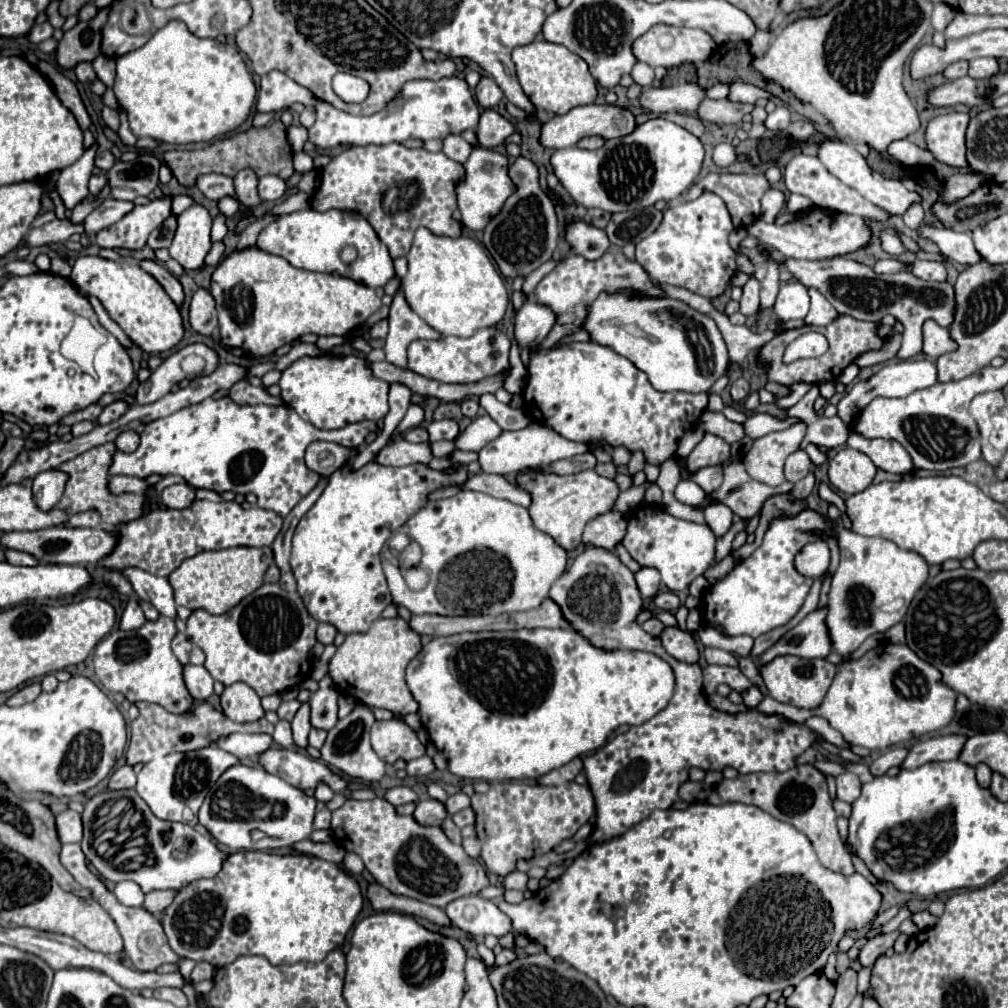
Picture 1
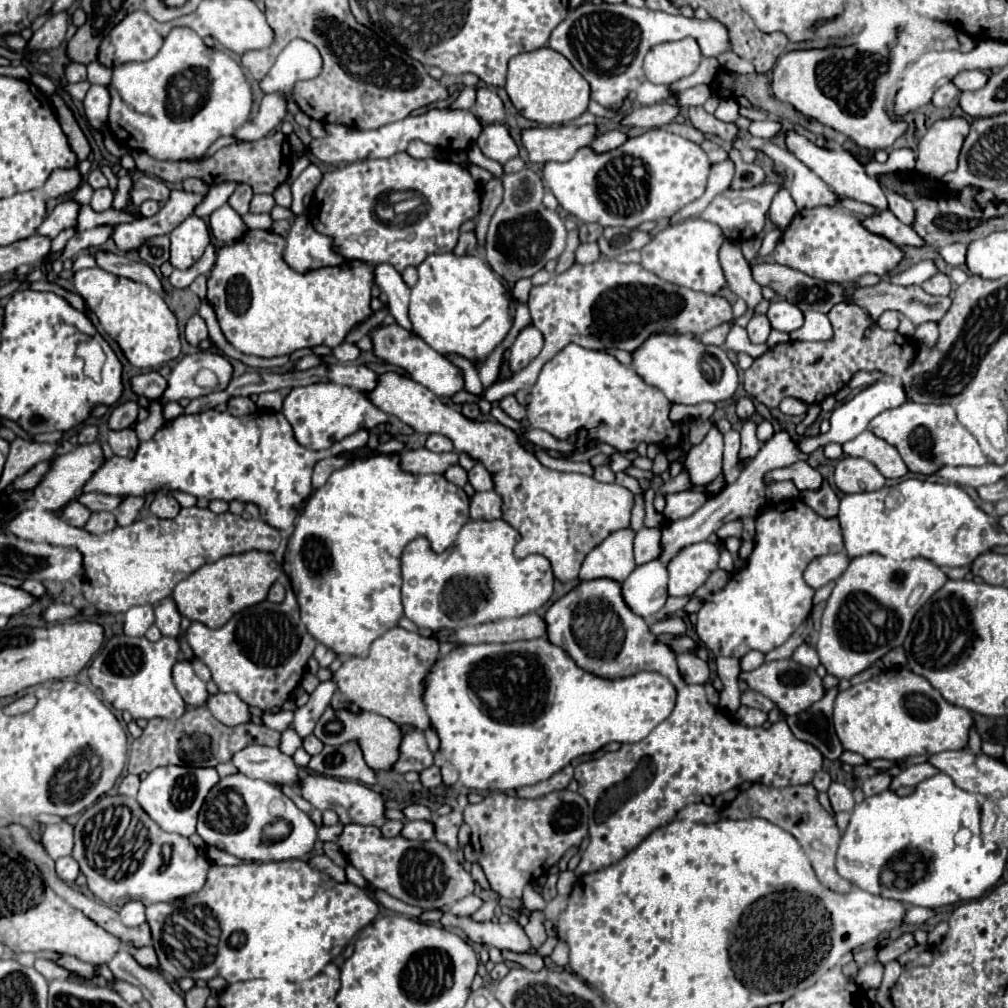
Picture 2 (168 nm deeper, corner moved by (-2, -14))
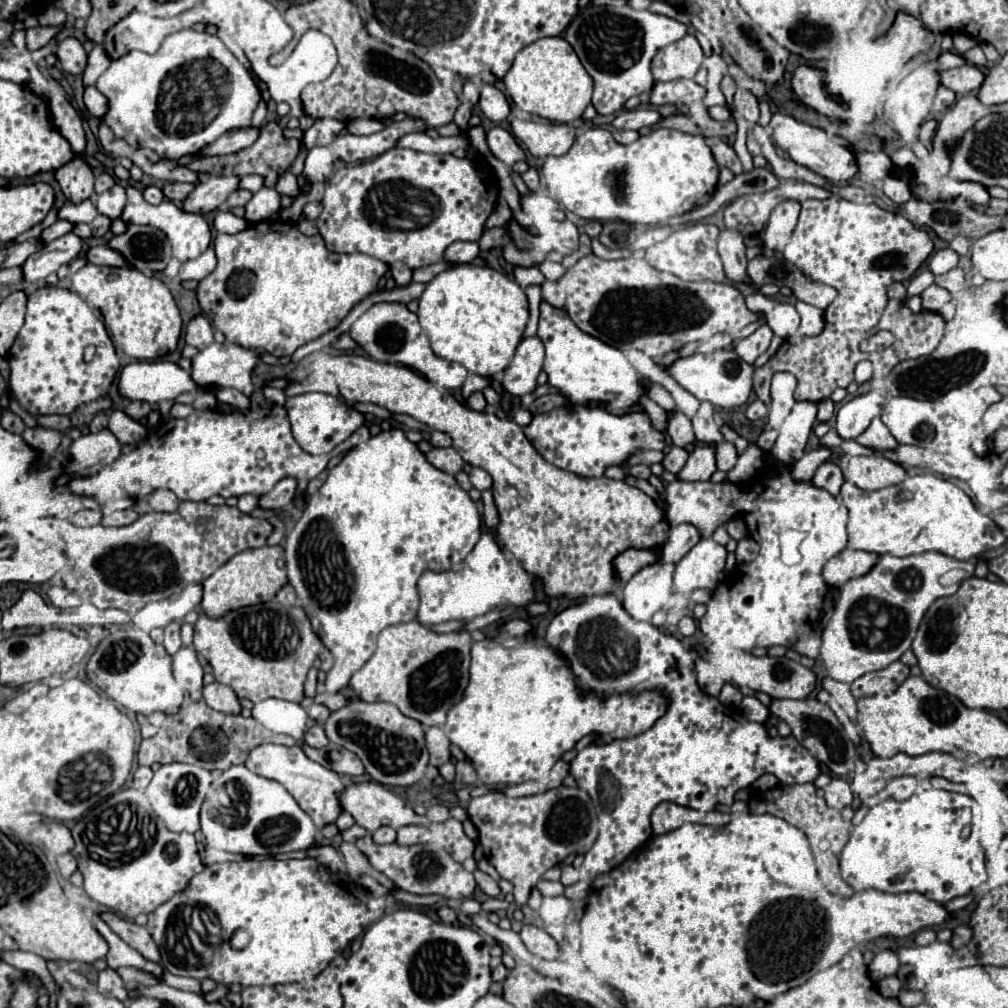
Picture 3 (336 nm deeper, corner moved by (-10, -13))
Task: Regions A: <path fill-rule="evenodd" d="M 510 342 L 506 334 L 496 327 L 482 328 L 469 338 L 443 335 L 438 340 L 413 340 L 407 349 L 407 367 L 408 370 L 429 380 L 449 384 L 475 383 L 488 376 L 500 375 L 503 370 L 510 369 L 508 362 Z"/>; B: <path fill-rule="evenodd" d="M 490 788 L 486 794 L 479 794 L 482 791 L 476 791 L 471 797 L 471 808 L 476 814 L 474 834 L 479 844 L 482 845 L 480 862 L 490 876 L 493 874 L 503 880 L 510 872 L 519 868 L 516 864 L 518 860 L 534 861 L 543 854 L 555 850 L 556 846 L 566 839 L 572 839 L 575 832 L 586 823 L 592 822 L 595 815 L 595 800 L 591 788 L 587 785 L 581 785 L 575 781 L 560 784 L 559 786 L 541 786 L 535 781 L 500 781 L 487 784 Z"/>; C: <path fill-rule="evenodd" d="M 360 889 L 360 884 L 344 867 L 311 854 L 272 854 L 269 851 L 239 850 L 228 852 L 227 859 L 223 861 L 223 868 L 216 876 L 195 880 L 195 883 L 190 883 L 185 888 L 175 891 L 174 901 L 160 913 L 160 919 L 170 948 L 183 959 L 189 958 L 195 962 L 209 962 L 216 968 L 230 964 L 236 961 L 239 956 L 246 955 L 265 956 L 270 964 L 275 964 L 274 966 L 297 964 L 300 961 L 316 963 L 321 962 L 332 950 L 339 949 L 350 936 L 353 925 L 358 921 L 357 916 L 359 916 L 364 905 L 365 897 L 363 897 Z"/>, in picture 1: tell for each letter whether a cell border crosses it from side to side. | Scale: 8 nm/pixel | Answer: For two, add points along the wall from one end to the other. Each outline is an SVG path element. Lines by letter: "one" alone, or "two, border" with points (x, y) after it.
A: one
B: one
C: one

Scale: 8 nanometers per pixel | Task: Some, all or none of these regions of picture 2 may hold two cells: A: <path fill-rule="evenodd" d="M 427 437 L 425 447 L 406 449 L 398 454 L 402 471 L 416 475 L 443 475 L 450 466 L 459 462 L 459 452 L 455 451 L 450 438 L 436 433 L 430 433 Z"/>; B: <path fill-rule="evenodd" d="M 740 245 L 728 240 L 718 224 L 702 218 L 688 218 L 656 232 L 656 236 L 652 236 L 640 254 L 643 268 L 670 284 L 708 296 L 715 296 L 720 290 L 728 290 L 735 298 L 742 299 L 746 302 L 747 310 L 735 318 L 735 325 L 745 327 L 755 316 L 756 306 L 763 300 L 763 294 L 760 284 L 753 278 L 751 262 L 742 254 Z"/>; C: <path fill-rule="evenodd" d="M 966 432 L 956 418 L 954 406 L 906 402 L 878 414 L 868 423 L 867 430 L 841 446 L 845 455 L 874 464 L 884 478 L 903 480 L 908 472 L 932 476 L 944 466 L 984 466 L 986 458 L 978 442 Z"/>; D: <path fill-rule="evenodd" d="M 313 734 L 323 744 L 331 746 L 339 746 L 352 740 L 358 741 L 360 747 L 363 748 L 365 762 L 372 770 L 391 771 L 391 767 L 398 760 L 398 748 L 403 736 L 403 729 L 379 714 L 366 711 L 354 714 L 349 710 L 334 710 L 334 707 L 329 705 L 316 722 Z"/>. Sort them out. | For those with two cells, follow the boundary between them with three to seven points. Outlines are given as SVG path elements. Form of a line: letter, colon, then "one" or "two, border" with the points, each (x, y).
A: two, border (424, 447), (437, 452), (454, 451)
B: two, border (726, 238), (721, 244), (718, 259), (725, 275), (727, 289)
C: two, border (867, 429), (883, 441), (889, 443), (897, 451), (909, 471)
D: one

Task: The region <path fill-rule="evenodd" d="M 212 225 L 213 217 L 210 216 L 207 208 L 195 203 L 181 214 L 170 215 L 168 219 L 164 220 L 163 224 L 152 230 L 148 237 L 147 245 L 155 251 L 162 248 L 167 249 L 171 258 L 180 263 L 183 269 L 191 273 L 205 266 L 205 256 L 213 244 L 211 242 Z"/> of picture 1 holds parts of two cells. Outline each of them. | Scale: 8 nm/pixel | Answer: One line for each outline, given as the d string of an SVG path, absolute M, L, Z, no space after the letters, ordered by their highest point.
M195 203L175 218L177 227L172 244L167 248L169 255L190 273L203 268L205 256L213 244L213 217L207 208Z
M170 215L168 219L164 220L163 224L160 224L155 230L152 230L152 233L148 237L147 245L155 251L162 248L170 248L176 227L175 215Z

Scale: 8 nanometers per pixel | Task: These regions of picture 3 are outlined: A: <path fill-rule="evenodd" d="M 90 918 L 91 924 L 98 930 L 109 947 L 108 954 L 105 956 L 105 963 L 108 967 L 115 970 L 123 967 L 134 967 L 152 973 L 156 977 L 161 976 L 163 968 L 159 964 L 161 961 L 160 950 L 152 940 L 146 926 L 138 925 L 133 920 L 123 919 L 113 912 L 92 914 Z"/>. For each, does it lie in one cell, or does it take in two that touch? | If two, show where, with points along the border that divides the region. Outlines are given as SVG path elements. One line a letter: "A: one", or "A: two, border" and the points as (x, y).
A: two, border (99, 914), (125, 942), (135, 948), (147, 960), (158, 963)

